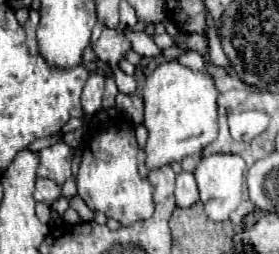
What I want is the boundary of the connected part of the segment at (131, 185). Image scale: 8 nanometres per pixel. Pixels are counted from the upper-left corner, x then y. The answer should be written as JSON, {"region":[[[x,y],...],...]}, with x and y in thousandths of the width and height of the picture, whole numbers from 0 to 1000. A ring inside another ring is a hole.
{"region":[[[441,476],[376,516],[333,531],[305,587],[297,634],[276,681],[276,760],[333,823],[362,831],[398,862],[419,862],[434,886],[477,886],[484,870],[541,854],[556,831],[548,744],[527,705],[505,705],[491,673],[491,594],[477,492]]]}

